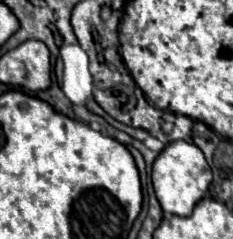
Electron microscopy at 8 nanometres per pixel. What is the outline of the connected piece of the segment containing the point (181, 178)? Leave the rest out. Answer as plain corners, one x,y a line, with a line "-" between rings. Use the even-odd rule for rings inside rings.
188,141
168,143
160,151
160,155
156,157
156,161
152,165
154,193
156,193
162,209
172,213
172,215
186,217
188,213
192,213
194,205
208,191
210,181
212,181
212,171
210,171
210,165
208,165
204,153
194,143
188,143

